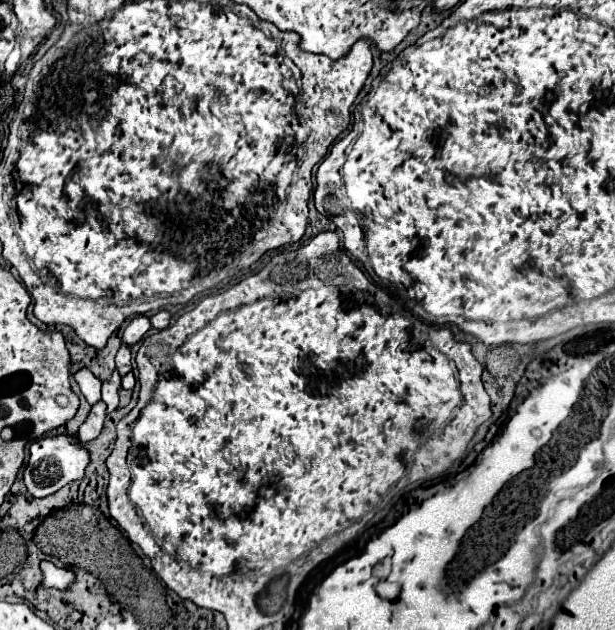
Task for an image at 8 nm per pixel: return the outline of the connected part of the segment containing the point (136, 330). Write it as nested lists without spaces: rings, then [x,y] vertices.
[[[137,316],[137,318],[131,320],[129,326],[123,330],[123,344],[127,344],[127,346],[137,344],[137,342],[145,336],[145,332],[147,332],[149,328],[151,328],[151,326],[149,326],[149,318],[147,318],[147,316]]]

